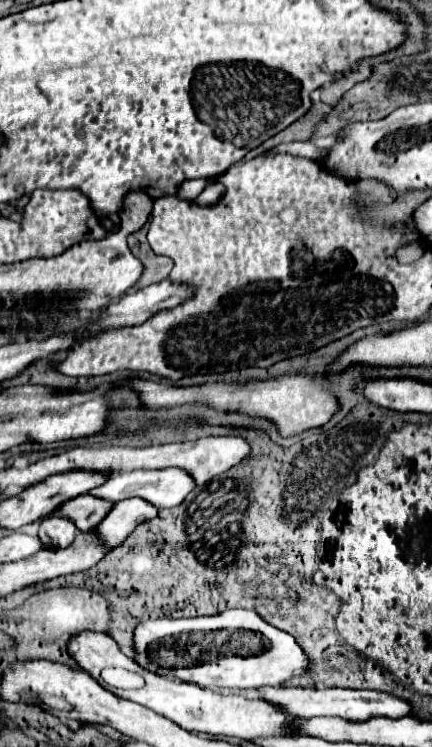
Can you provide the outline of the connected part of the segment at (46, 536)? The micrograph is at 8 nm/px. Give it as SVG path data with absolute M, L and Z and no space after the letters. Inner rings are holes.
M46 517L40 521L40 531L38 531L40 541L44 541L44 547L50 549L64 549L70 547L74 537L76 537L76 527L62 517Z

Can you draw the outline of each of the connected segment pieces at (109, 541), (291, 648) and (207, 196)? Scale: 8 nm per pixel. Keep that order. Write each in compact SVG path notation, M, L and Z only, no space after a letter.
M138 497L124 499L118 501L112 511L108 511L108 517L104 517L104 521L100 521L100 525L92 529L92 533L96 533L104 549L114 549L134 531L136 525L150 521L156 515L158 509L152 503L142 501Z
M228 609L212 617L196 617L196 619L142 621L134 629L134 653L136 653L134 661L148 671L208 689L214 687L256 689L264 685L282 685L284 681L288 681L290 677L308 667L308 657L298 647L292 635L272 627L256 611L246 611L246 609Z
M210 183L194 201L198 205L214 205L220 199L222 193L224 193L224 185L222 183Z

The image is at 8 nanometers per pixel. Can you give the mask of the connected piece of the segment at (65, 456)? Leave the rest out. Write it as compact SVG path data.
M206 437L206 439L198 439L198 441L188 441L188 443L170 443L170 445L152 445L152 447L144 447L144 449L132 449L132 447L100 447L100 449L92 449L92 447L78 447L78 449L70 449L64 451L60 455L54 457L46 457L42 459L42 467L40 467L40 477L38 481L42 481L48 475L56 475L56 473L64 473L64 471L72 471L72 469L88 469L88 471L96 471L96 473L126 473L132 469L166 469L166 467L178 467L184 469L188 473L192 473L192 479L196 481L196 485L204 485L210 479L214 479L216 475L228 471L230 467L238 465L242 459L246 459L250 453L250 445L242 439L242 437Z

